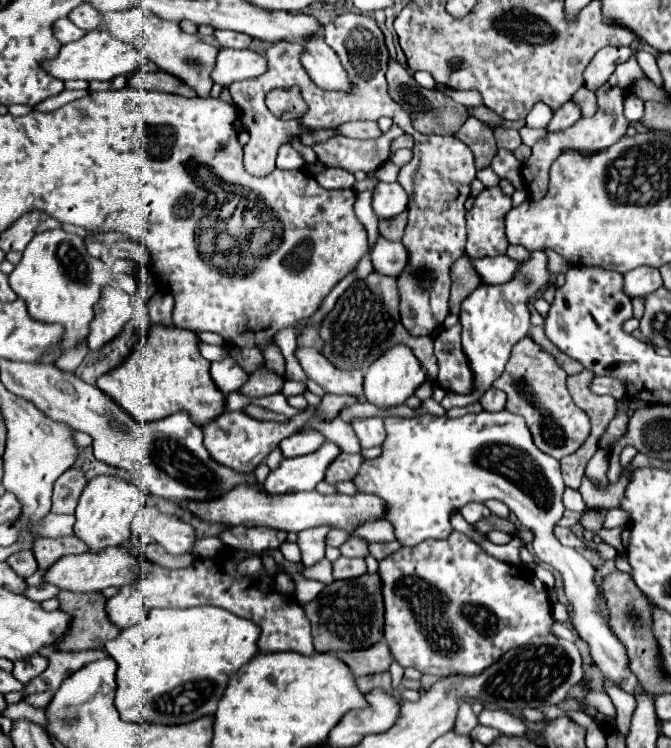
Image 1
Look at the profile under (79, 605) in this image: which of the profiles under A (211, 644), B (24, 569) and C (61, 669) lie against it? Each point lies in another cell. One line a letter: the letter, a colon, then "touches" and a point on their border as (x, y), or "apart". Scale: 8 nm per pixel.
A: touches (112, 639)
B: apart
C: touches (78, 650)

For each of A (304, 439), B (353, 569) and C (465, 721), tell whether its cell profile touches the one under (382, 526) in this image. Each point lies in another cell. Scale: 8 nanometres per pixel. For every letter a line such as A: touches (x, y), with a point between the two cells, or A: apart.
A: apart
B: apart
C: apart

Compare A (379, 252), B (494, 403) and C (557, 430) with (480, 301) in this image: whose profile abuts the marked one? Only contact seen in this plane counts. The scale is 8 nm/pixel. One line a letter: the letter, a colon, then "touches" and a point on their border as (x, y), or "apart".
A: apart
B: touches (484, 392)
C: touches (508, 359)

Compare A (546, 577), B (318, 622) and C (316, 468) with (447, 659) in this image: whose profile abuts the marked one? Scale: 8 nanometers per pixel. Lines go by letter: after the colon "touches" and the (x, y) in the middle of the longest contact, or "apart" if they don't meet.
A: touches (541, 581)
B: touches (383, 603)
C: apart

